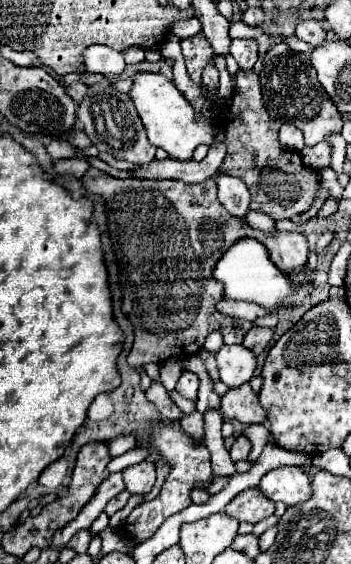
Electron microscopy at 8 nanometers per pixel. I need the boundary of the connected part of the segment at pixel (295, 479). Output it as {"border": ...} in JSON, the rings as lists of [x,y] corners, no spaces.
{"border":[[[281,466],[271,470],[261,478],[259,490],[263,490],[269,500],[283,502],[287,506],[303,504],[313,496],[307,472],[297,466]]]}

